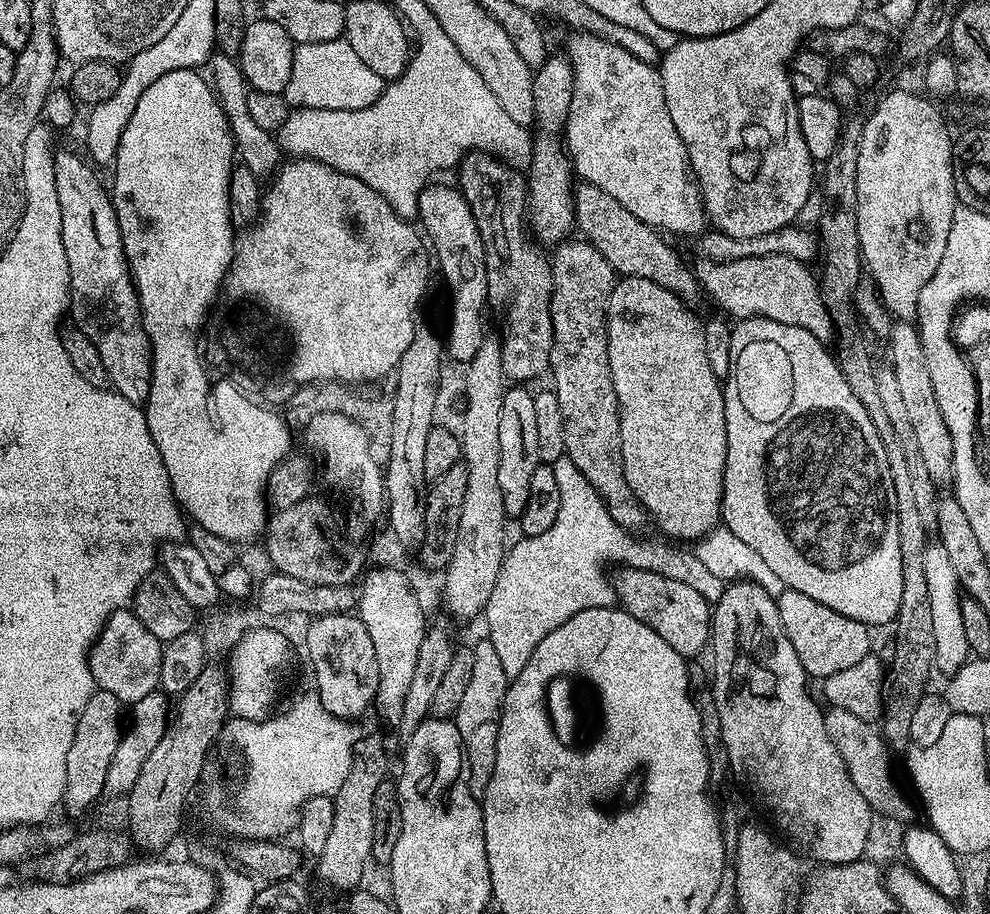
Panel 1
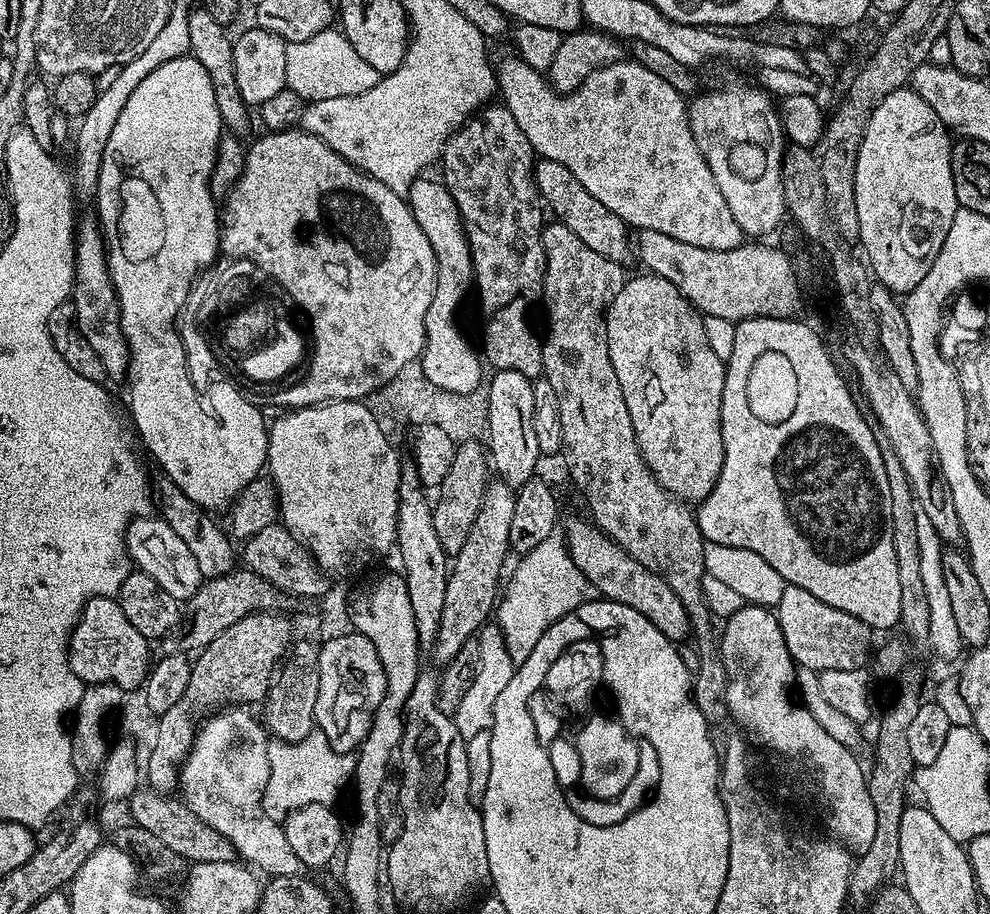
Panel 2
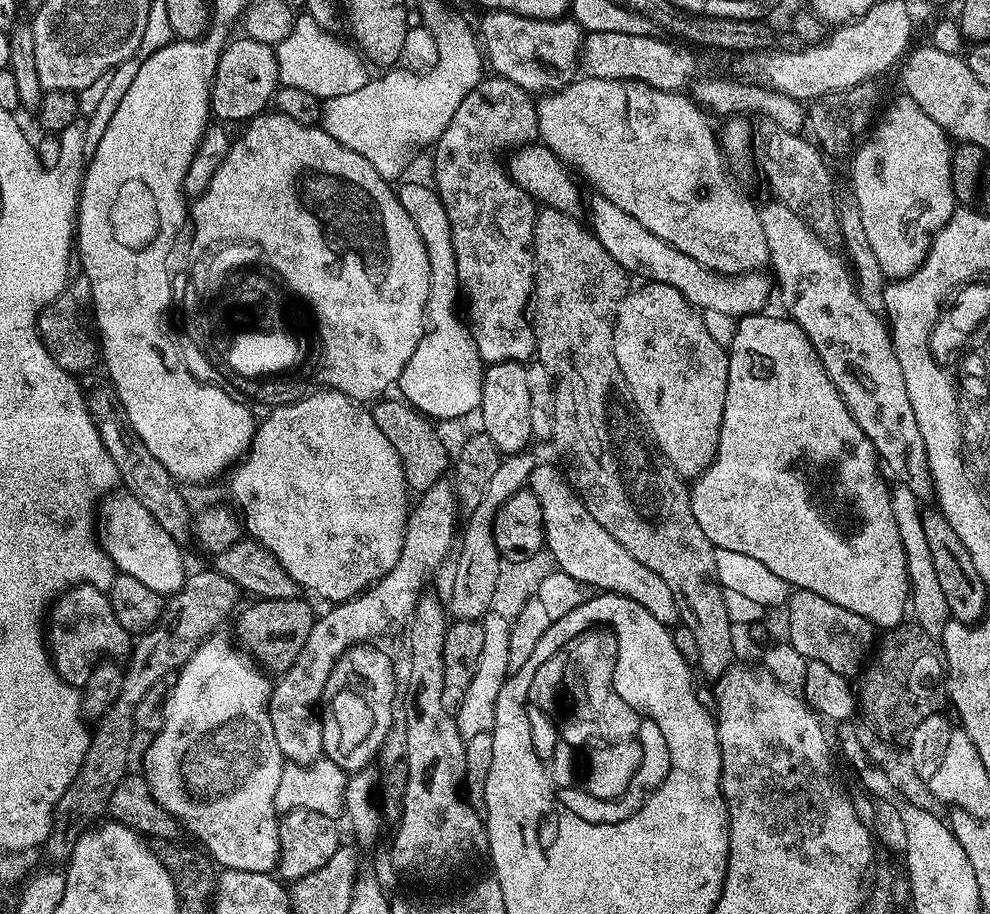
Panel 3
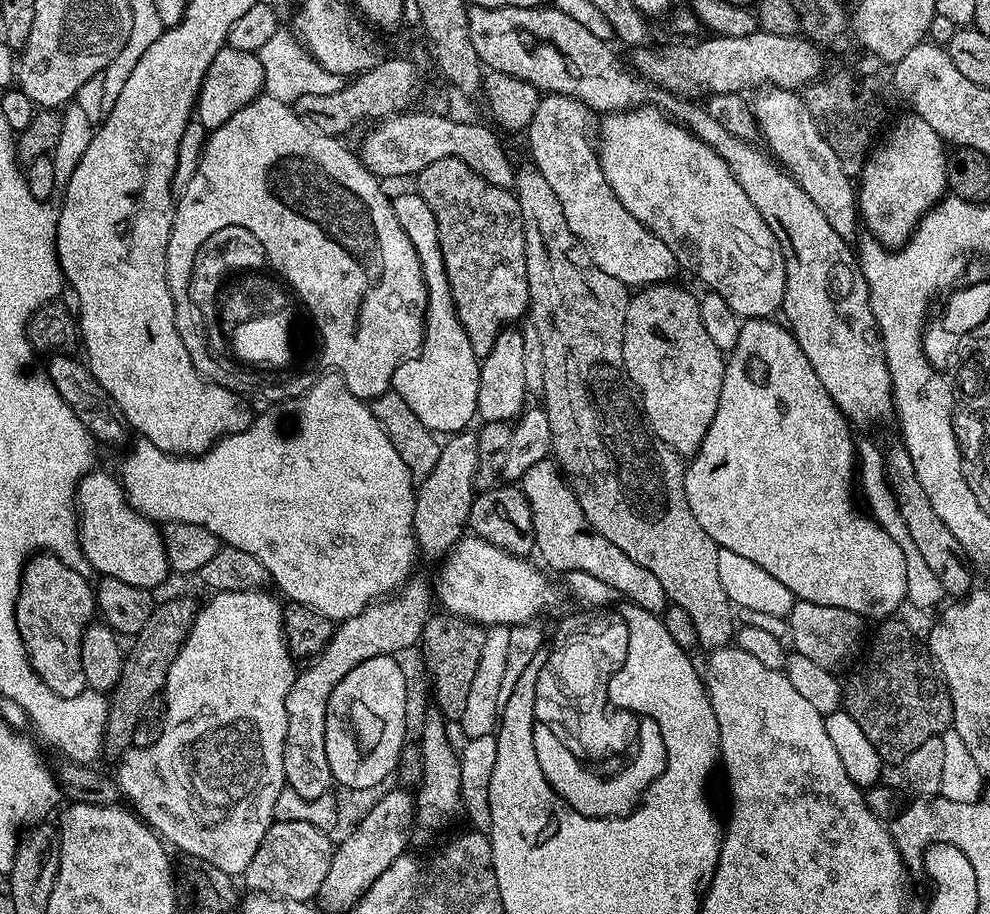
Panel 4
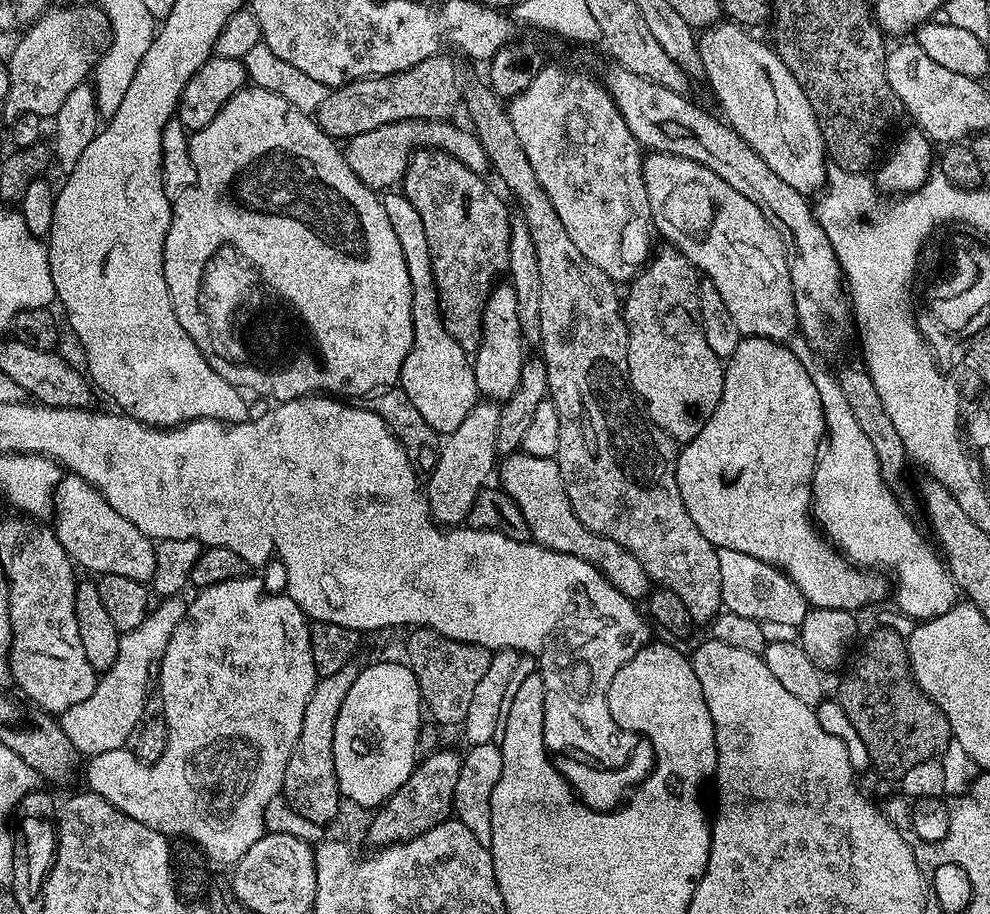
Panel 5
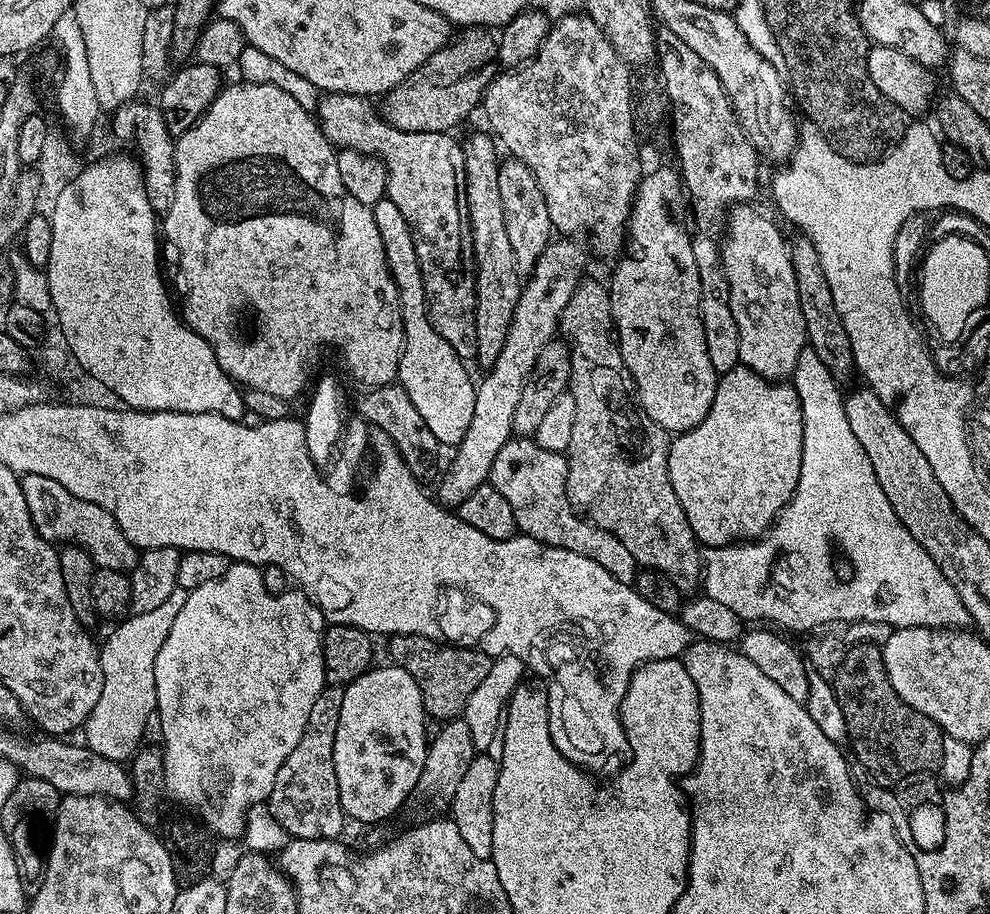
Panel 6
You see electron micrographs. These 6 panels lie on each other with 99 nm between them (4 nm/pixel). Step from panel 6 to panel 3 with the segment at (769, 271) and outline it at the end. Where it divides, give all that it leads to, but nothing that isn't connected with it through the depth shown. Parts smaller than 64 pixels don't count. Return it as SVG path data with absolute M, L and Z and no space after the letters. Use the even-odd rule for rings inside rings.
M588 76L577 79L567 88L541 95L536 100L536 114L540 131L539 139L542 143L556 156L559 156L565 164L575 169L581 177L584 175L596 187L595 191L599 195L614 202L614 206L618 206L618 210L626 210L626 214L638 218L638 222L642 222L642 226L646 226L646 230L650 230L650 234L662 238L662 242L682 250L682 254L690 254L690 258L702 262L702 266L712 268L715 272L721 272L724 276L741 276L744 272L758 272L769 267L770 253L764 227L760 221L760 208L752 205L750 201L744 200L743 194L736 189L735 182L728 177L728 172L724 169L726 157L720 150L717 133L714 128L712 132L711 126L708 125L708 120L704 117L705 109L698 105L691 95L684 92L667 92L637 80L607 80L597 76Z

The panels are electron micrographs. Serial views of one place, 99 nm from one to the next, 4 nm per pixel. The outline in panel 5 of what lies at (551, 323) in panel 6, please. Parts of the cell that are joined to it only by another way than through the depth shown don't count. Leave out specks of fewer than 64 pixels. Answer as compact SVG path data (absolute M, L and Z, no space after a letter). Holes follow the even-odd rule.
M477 402L470 414L462 418L462 426L447 433L441 443L438 462L426 476L428 509L437 524L460 526L467 521L470 506L474 506L474 498L478 498L478 494L489 483L488 475L491 472L493 475L498 464L496 439L499 417L500 409L495 403Z

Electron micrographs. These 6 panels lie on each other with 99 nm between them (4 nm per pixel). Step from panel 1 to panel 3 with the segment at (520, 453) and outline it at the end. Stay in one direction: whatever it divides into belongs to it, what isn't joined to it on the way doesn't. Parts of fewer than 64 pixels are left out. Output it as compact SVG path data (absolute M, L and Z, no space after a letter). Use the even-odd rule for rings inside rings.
M511 360L501 364L489 364L484 369L484 385L478 409L478 417L484 423L483 435L494 442L501 453L522 452L533 443L530 426L530 391L527 385L527 367Z

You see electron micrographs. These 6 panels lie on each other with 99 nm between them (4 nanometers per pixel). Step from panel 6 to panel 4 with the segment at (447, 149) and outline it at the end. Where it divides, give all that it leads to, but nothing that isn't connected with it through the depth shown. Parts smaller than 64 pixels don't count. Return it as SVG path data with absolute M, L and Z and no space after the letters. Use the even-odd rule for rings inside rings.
M454 158L430 162L414 183L415 191L434 210L442 262L450 280L458 322L462 322L474 354L483 358L498 334L528 312L526 238L516 193L486 182L466 162Z

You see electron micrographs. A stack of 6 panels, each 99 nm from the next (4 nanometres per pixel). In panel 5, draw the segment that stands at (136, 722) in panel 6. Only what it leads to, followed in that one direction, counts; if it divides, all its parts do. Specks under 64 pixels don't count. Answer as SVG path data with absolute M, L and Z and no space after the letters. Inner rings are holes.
M136 634L131 637L131 640L133 639L132 656L120 655L116 659L116 664L110 666L108 671L99 677L97 686L90 694L90 698L73 704L71 708L66 708L59 713L58 719L66 738L70 738L70 742L74 742L77 753L83 754L85 757L97 756L106 750L118 750L125 747L133 739L134 733L145 719L144 703L148 700L148 679L151 676L153 679L154 662L159 661L160 657L164 655L168 645L168 636L164 634L162 636L140 635L144 634Z

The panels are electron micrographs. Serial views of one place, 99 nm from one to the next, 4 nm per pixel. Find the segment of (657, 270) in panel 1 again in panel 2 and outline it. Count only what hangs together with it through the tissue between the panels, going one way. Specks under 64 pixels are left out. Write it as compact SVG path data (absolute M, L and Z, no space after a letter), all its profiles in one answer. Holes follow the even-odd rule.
M537 159L534 164L534 179L547 211L551 215L553 212L556 215L553 217L559 223L570 226L570 230L574 230L574 234L578 234L578 238L582 238L582 242L590 246L590 250L621 266L628 266L628 263L634 260L629 225L610 210L606 210L606 206L602 206L602 202L598 202L598 198L594 198L594 194L590 194L590 190L586 190L586 186L582 186L582 182L578 182L578 178L574 178L574 174L570 174L570 170L562 166L562 162Z

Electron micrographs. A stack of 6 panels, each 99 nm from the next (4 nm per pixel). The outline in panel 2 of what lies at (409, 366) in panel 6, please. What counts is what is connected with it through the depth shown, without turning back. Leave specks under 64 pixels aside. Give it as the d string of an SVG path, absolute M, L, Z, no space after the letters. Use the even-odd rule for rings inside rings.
M417 178L406 193L408 208L414 214L414 222L422 226L422 234L430 241L434 250L434 262L438 270L434 298L430 310L426 310L426 330L424 331L424 351L420 357L425 376L442 391L471 397L480 384L480 364L482 356L472 345L470 337L460 325L460 307L468 292L473 291L472 259L470 246L462 226L462 218L450 190L439 179L424 180Z

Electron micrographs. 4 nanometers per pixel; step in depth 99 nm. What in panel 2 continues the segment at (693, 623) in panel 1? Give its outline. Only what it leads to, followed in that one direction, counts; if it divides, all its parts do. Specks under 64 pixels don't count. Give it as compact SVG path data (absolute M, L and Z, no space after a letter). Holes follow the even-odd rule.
M587 519L580 520L569 532L566 532L568 553L578 570L605 600L622 602L622 606L630 606L630 610L638 610L642 618L650 618L662 634L673 642L684 642L689 639L690 625L686 606L670 590L670 586L659 572L651 572L642 562L638 562L626 550L619 548L609 536L604 535L595 524Z

